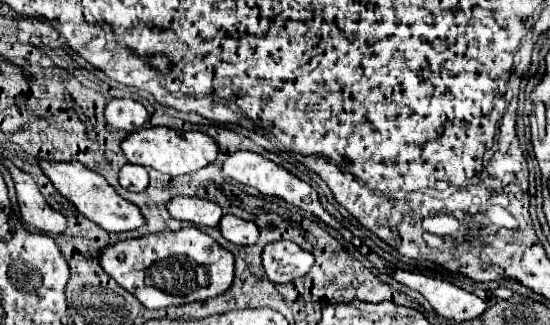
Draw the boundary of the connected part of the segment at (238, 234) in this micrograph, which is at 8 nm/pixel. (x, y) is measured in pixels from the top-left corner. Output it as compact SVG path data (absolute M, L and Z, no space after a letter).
M224 214L218 228L228 242L240 244L240 246L252 246L260 234L258 226L254 222L242 220L242 218L232 216L232 214Z

